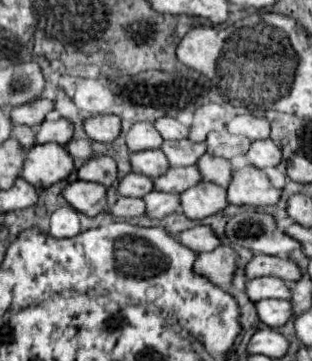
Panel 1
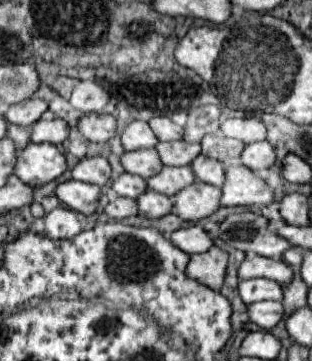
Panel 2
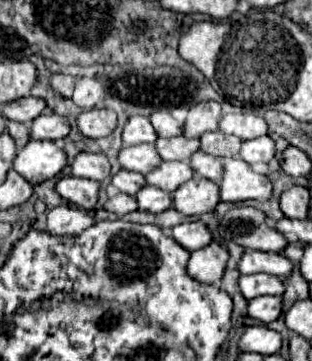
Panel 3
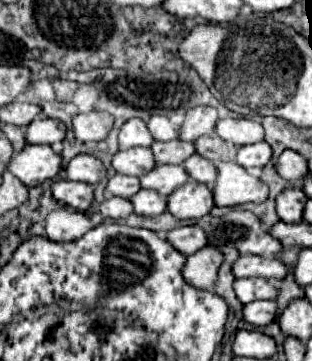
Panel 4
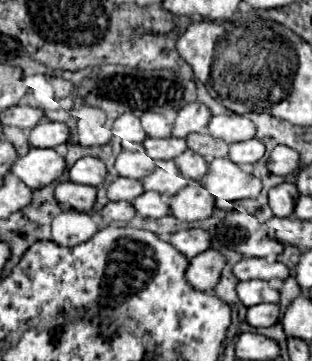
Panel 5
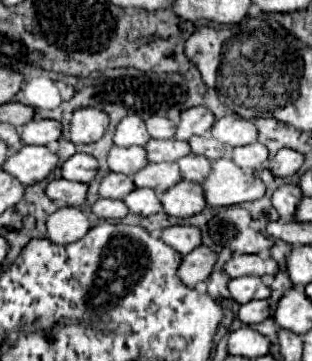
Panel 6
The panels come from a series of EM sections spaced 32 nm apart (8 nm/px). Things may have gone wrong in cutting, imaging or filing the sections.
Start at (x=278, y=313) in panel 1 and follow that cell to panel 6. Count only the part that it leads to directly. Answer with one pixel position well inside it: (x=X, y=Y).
(x=254, y=312)

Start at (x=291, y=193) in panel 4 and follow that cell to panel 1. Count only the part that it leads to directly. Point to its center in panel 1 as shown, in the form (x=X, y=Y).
(x=301, y=207)

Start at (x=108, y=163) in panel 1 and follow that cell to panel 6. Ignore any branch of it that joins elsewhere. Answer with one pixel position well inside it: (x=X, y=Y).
(x=82, y=168)

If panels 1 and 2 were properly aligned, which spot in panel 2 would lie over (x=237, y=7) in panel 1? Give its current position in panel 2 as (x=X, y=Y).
(x=236, y=9)

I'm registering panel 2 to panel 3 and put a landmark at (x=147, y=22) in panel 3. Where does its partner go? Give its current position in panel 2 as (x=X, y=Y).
(x=146, y=26)

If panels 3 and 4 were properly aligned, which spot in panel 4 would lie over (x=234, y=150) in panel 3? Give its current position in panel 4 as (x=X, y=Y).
(x=232, y=154)

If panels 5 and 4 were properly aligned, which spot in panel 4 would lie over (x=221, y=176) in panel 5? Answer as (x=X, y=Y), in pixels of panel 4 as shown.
(x=227, y=179)

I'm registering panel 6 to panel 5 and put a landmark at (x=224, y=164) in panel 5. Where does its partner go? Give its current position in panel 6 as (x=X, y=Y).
(x=230, y=167)

